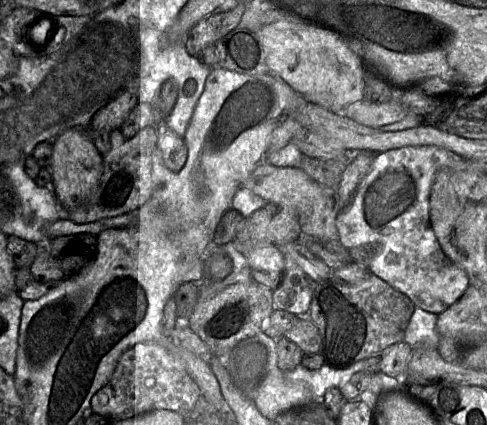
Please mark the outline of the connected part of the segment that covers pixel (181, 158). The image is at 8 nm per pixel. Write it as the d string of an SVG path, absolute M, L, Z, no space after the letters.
M163 121L156 125L157 148L160 149L165 166L177 172L183 168L187 160L187 148L184 138L177 136Z

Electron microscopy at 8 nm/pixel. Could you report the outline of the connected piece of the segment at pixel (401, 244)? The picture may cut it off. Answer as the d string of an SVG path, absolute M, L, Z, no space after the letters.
M434 145L404 146L376 153L353 201L343 207L336 218L339 241L347 249L379 244L368 267L372 274L407 295L417 307L438 315L455 303L470 283L467 273L445 255L434 234L429 216L430 190L440 169L461 170L466 163L467 159L459 154Z

